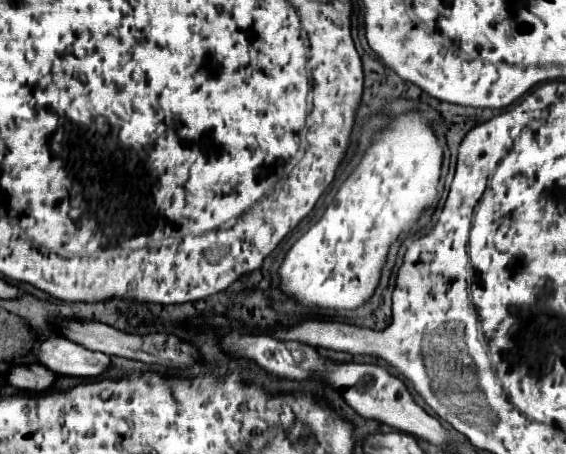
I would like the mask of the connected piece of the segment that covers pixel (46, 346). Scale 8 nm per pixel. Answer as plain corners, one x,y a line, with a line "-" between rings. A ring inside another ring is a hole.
50,337
38,343
38,359
44,367
58,375
72,377
100,377
110,367
110,357
90,351
66,337

